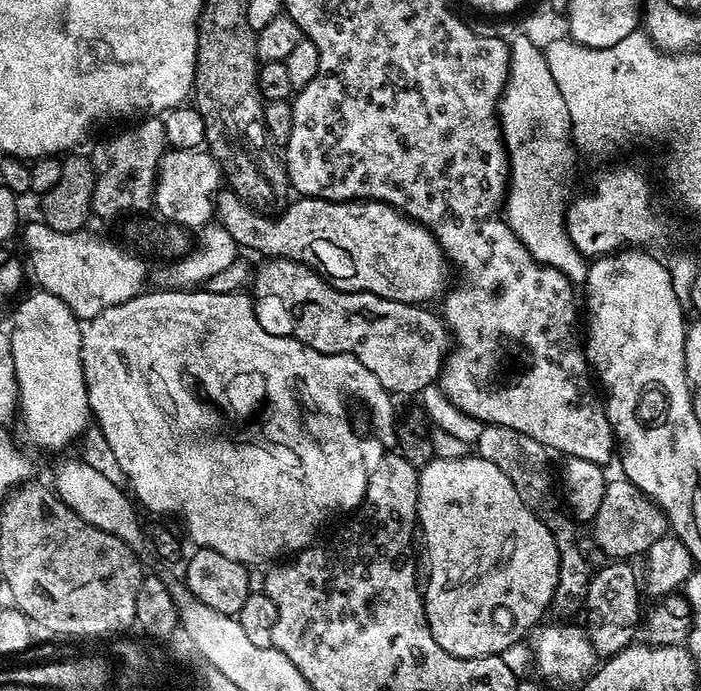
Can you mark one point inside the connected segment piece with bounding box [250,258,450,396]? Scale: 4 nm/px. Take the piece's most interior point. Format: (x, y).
(404, 346)

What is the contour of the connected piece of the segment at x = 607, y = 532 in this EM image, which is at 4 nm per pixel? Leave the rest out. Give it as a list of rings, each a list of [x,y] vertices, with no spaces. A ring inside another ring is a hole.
[[[609,479],[604,486],[604,497],[594,521],[596,540],[608,558],[632,558],[647,553],[654,542],[658,542],[669,531],[668,518],[664,511],[648,495],[629,480]]]

